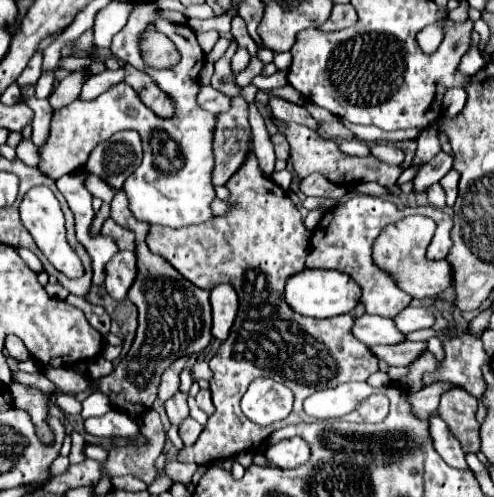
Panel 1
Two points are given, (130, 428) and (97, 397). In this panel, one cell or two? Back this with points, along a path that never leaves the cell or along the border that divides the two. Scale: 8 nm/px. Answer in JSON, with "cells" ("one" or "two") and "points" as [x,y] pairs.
{"cells":"two","points":[[83,419],[88,419],[91,417],[100,417],[104,414],[107,414],[108,412],[110,412],[110,410],[113,409]]}

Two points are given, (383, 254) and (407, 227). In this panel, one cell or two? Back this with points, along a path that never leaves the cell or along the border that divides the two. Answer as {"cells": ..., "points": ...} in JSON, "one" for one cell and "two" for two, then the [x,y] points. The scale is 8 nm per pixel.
{"cells":"one","points":[[383,251]]}

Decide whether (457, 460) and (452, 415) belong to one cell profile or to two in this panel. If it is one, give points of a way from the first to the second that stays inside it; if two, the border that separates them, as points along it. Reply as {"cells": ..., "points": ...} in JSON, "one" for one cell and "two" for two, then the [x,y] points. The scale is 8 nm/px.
{"cells":"two","points":[[437,413],[448,425],[454,438],[458,439],[462,450],[466,454]]}

